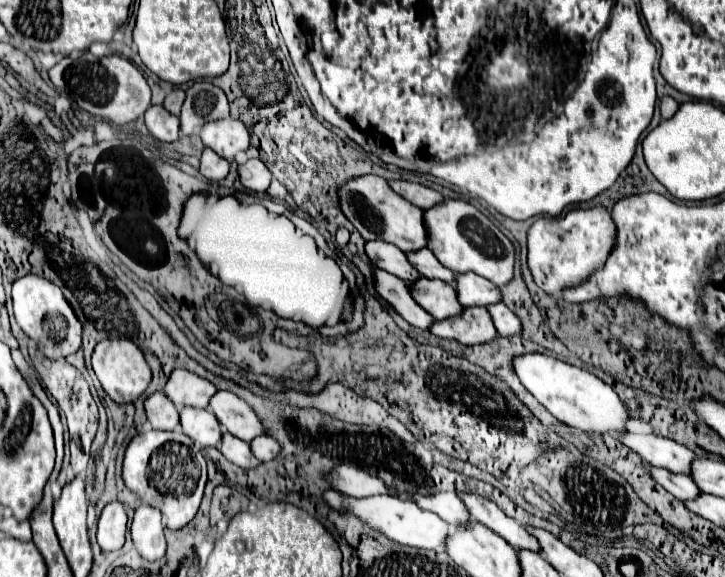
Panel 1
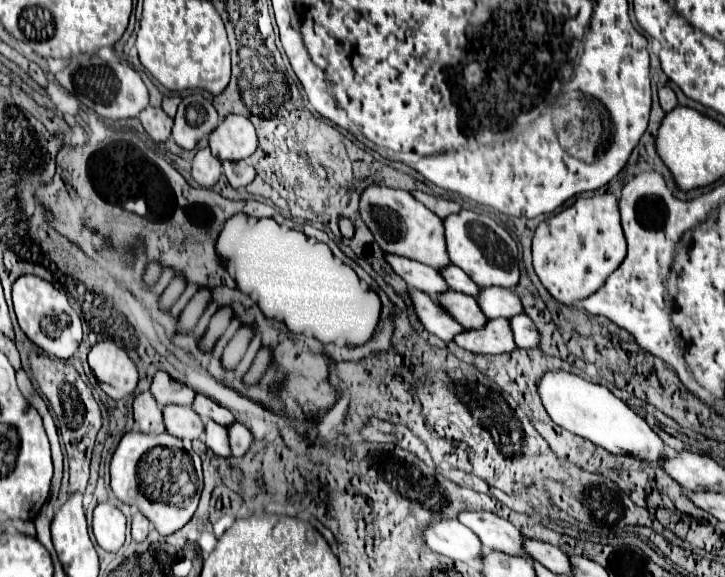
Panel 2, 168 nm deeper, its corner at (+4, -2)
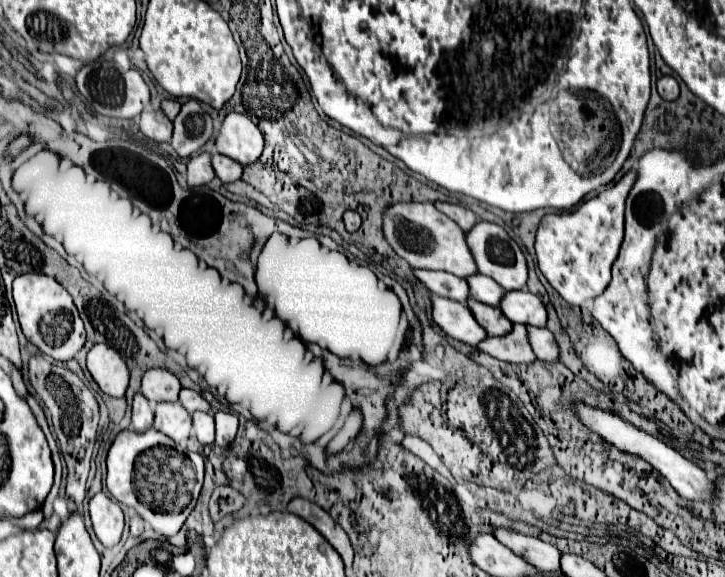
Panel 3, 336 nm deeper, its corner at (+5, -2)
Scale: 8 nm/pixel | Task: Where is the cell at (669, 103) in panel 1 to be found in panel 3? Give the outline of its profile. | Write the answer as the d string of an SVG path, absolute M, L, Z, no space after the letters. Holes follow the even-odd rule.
M663 76L663 78L657 80L657 92L659 92L659 96L661 96L663 100L673 102L673 100L677 100L677 96L679 96L679 84L677 84L677 80L671 78L671 76Z

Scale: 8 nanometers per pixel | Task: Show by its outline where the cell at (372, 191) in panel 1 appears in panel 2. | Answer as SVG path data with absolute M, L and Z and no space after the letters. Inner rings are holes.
M370 186L360 198L360 216L384 252L418 260L436 270L452 264L446 252L444 220L432 214L432 210L418 202L410 192L392 190L386 186Z

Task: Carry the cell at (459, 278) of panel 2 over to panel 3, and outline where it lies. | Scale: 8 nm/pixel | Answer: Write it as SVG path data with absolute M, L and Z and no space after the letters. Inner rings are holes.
M473 274L473 276L465 278L465 280L469 284L469 294L477 302L483 302L483 304L489 304L489 306L499 306L499 300L503 298L505 290L499 284L495 284L489 276Z

